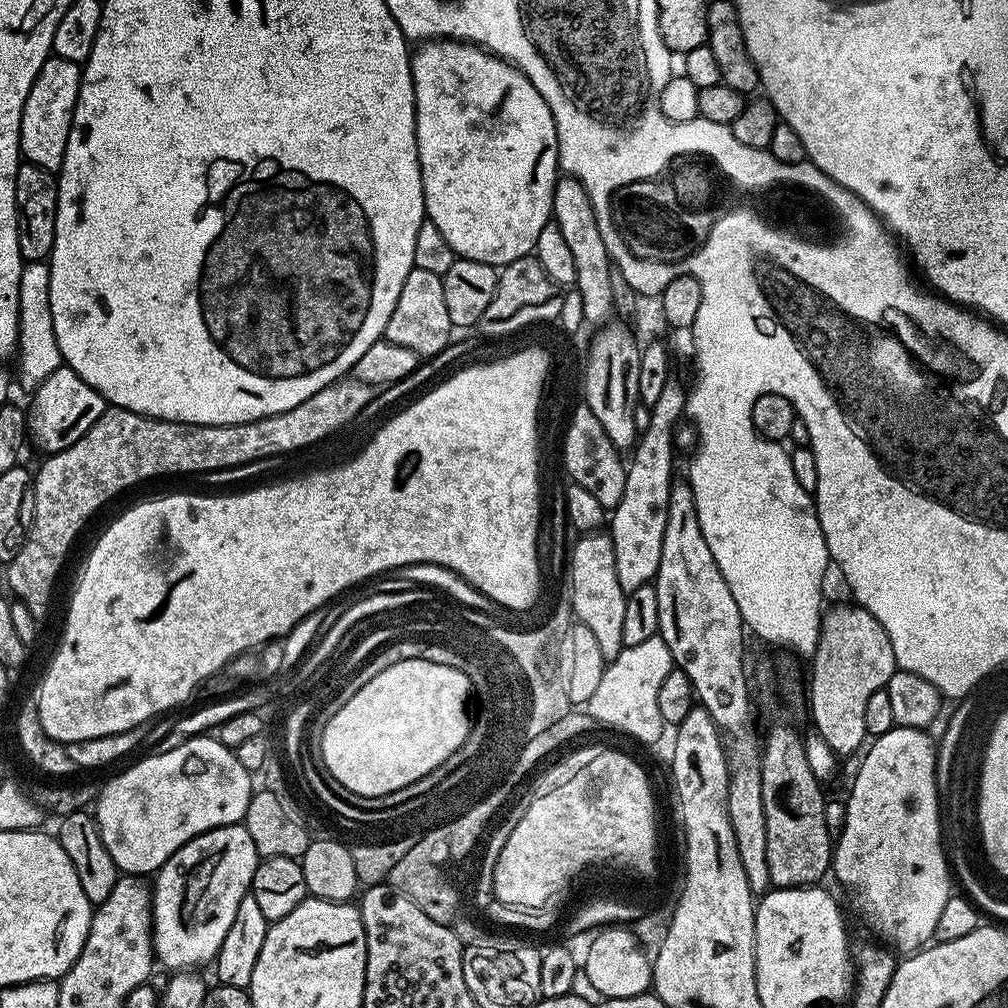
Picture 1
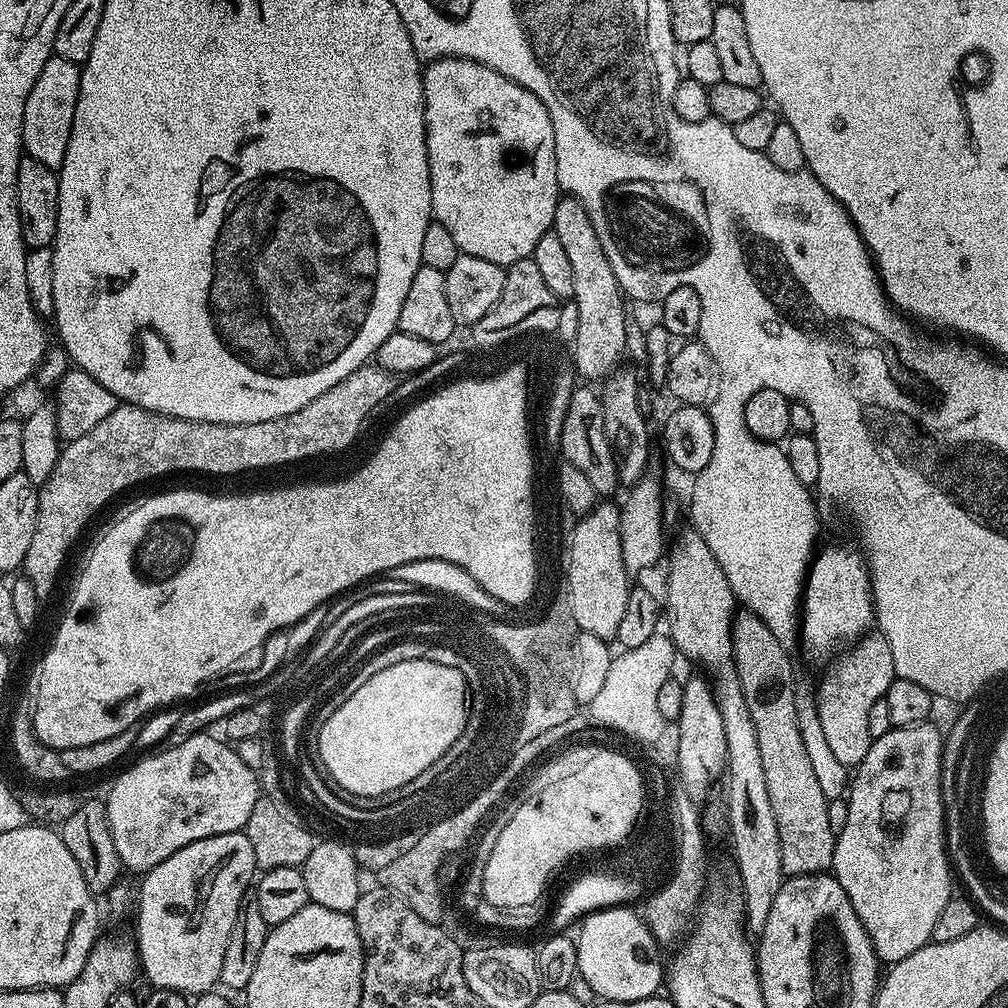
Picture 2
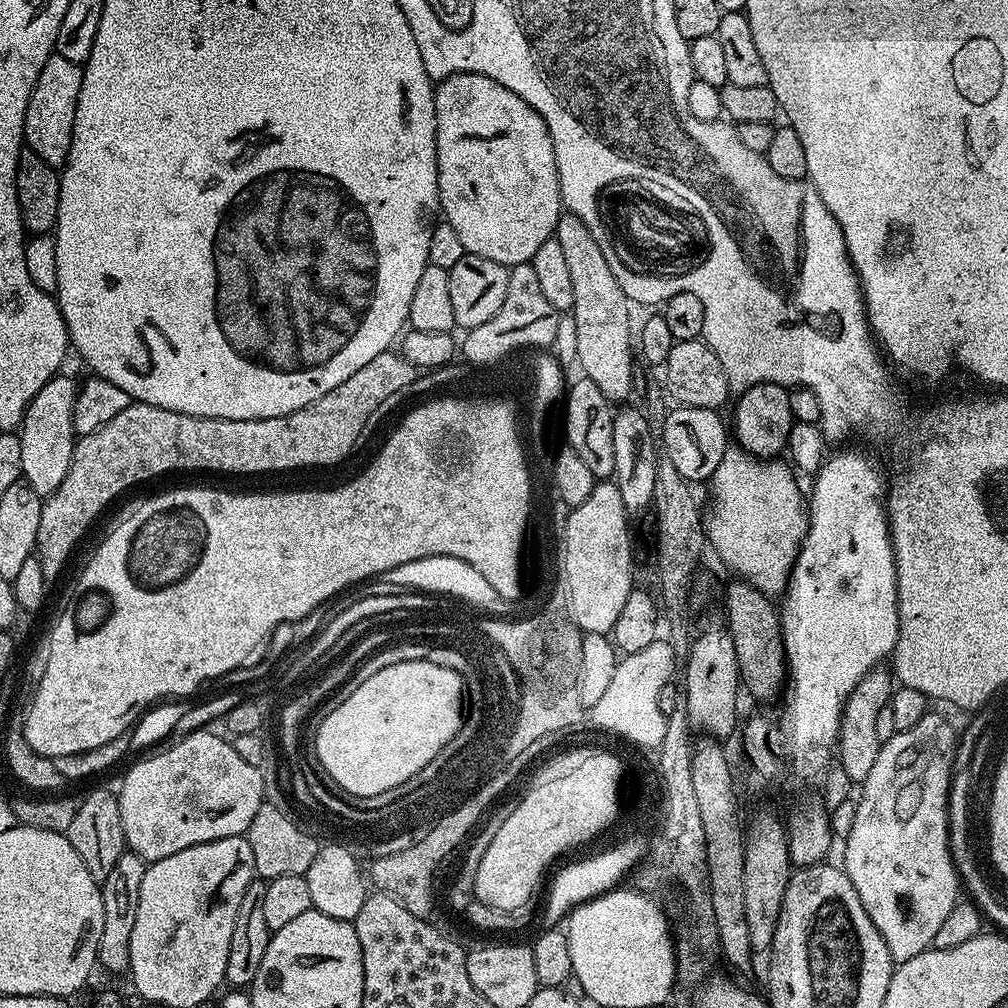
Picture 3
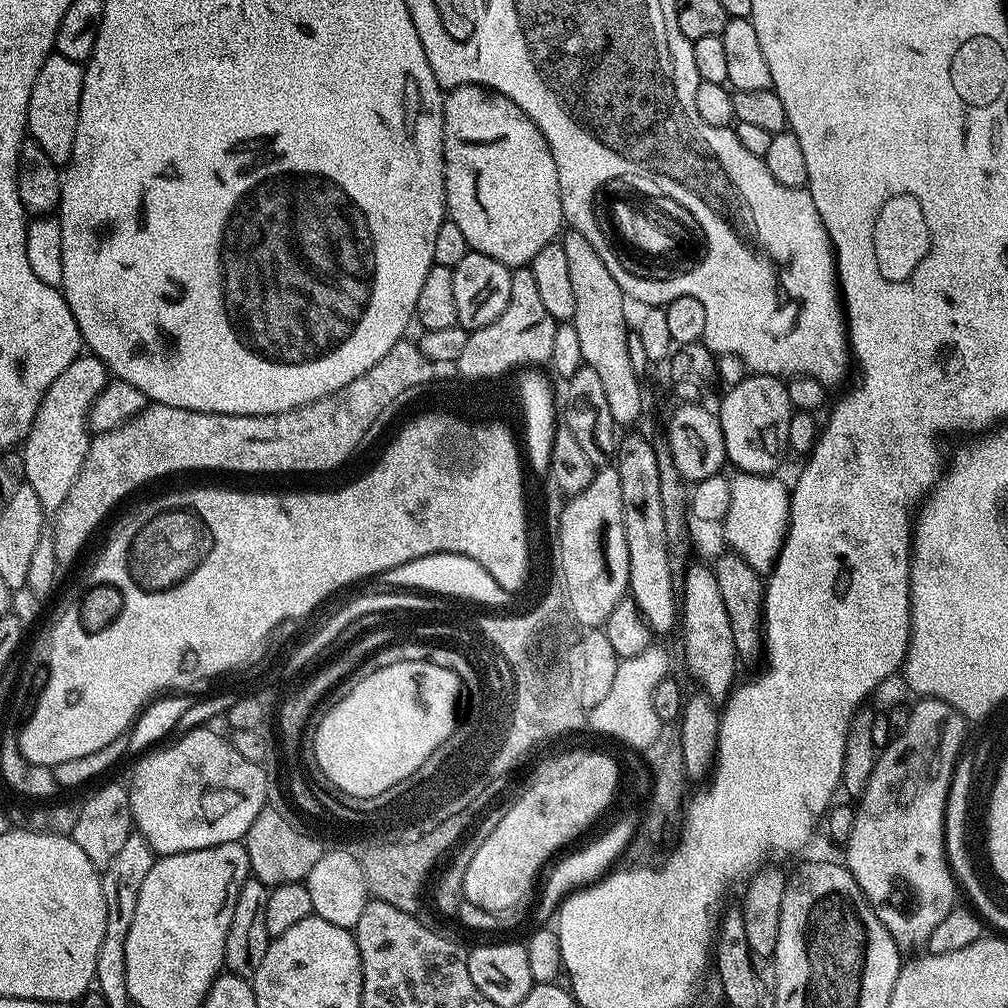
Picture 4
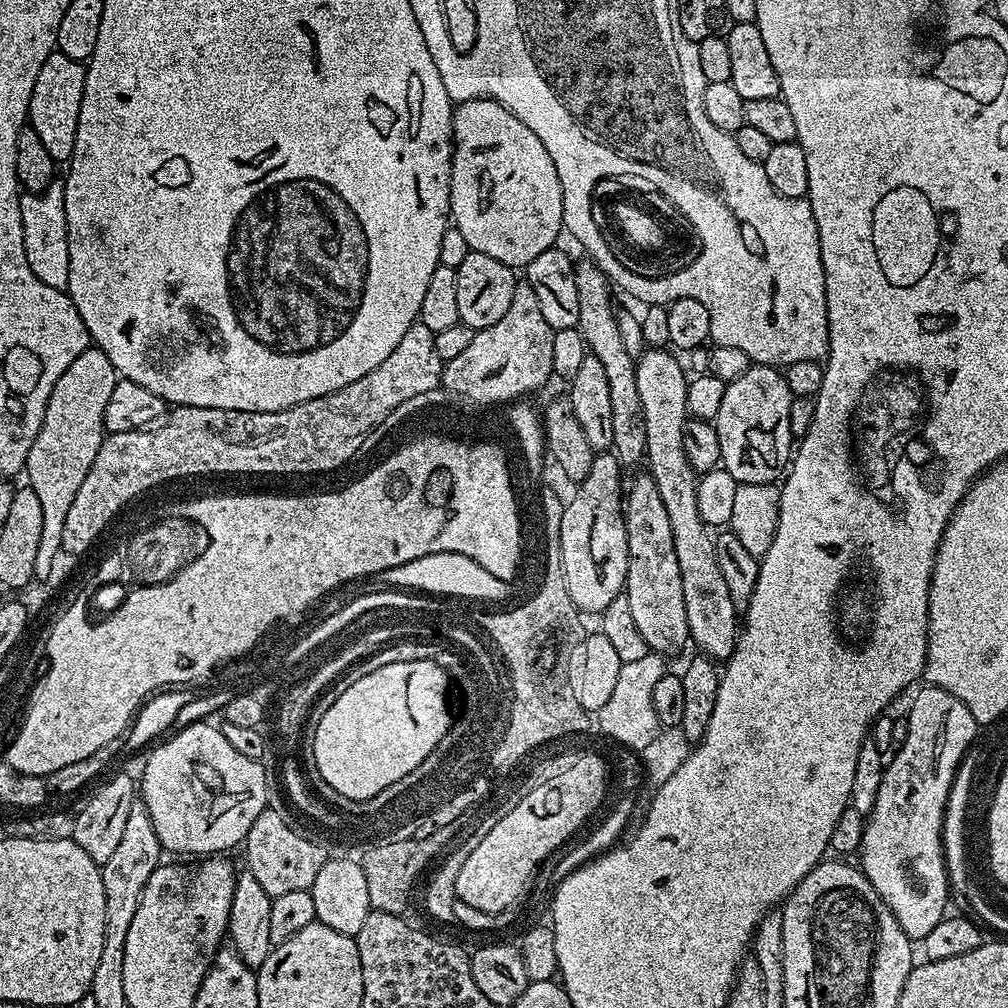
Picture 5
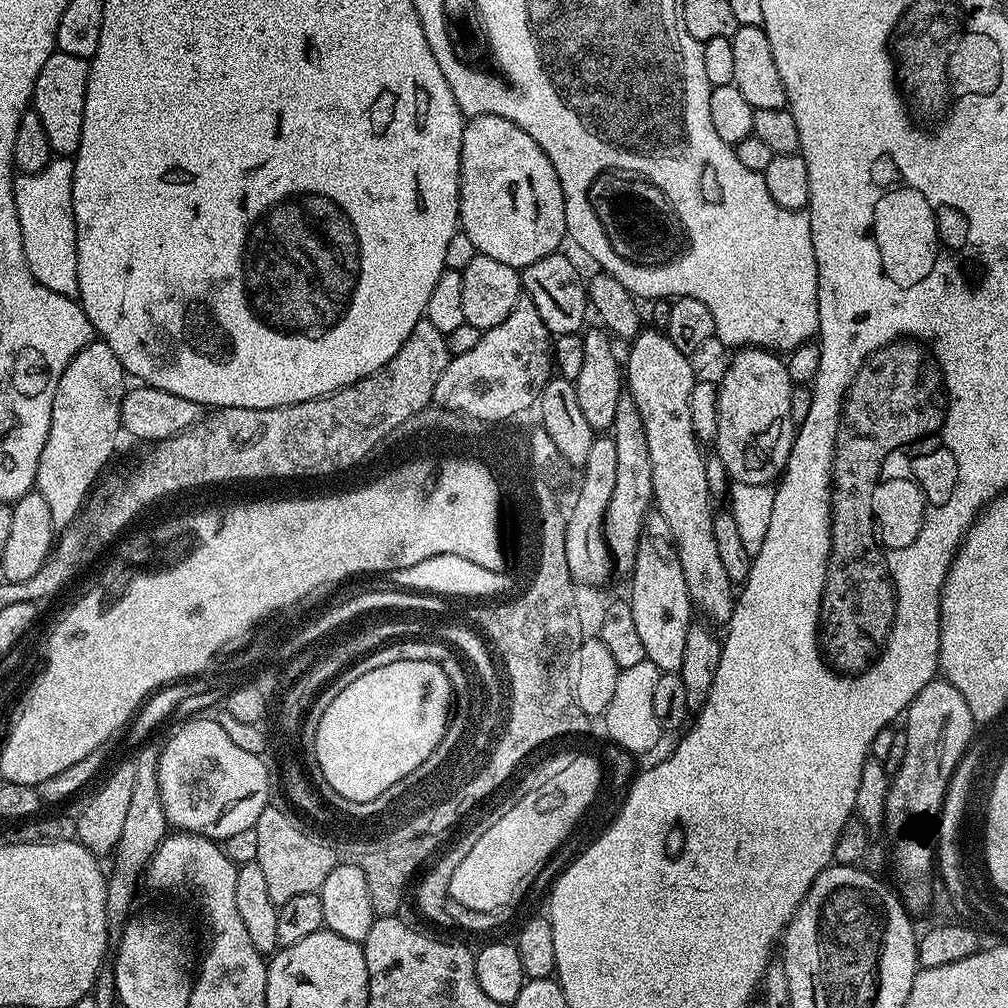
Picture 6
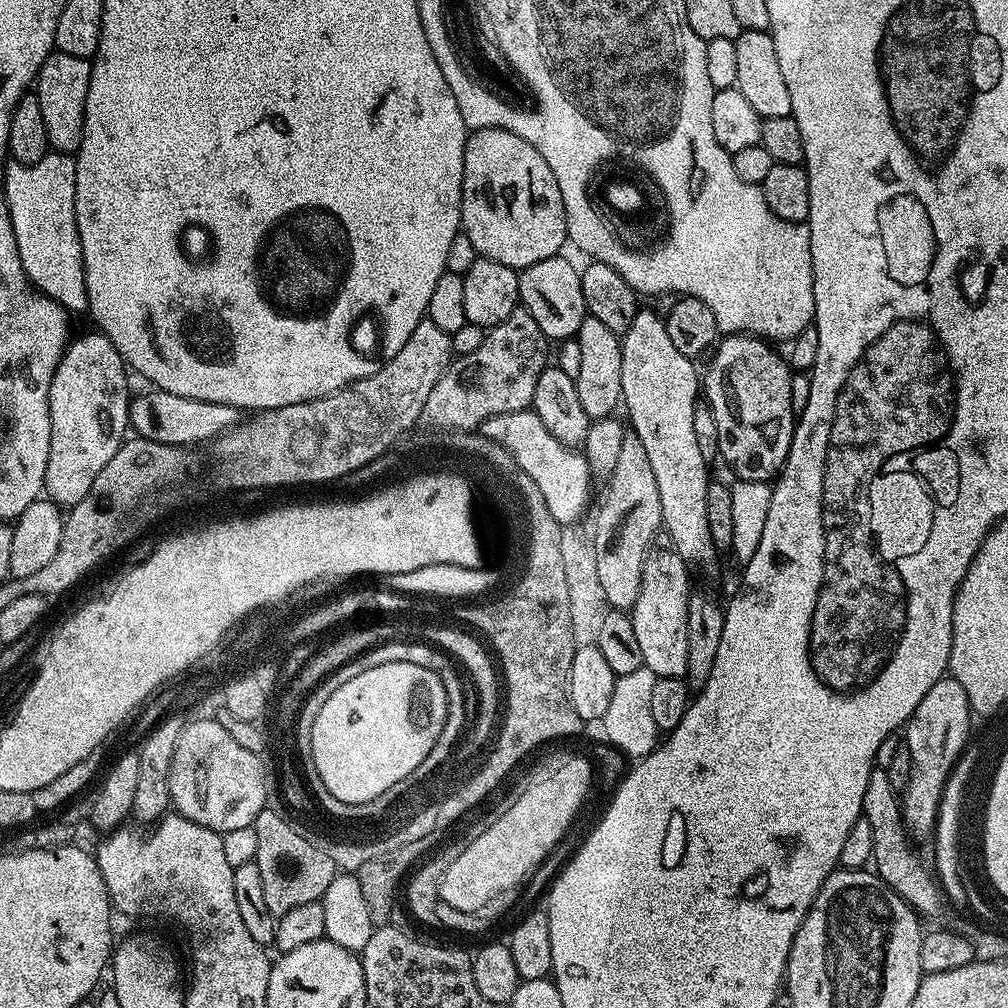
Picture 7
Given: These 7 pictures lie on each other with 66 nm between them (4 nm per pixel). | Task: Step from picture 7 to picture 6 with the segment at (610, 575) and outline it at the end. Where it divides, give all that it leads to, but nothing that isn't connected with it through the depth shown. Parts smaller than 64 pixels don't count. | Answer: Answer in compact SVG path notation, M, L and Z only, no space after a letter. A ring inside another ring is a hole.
M622 394L618 398L610 435L614 440L618 470L615 471L615 487L610 497L609 508L605 511L603 534L615 571L628 574L634 566L640 532L644 528L644 519L648 517L654 501L652 499L650 446L646 446L646 426L642 426L642 414L638 414L638 406L634 406L632 397L627 394Z

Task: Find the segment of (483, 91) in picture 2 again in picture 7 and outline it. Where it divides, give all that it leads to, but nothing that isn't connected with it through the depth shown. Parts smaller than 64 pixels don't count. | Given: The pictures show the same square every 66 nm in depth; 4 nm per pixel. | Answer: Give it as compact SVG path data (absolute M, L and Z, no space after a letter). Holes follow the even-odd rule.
M478 128L469 135L468 145L464 148L460 226L463 235L474 242L477 254L485 260L502 262L502 266L523 270L534 266L534 262L561 255L563 248L560 247L566 244L568 231L558 178L554 178L554 170L546 166L546 158L542 158L526 138L518 138L518 134L510 134L510 130L501 128Z

